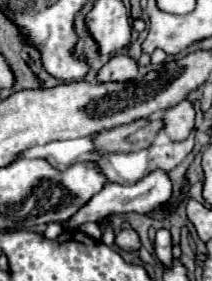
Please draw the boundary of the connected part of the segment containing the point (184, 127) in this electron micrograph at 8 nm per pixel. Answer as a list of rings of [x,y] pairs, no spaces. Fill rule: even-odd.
[[[184,99],[164,113],[164,121],[166,121],[164,131],[170,135],[172,141],[182,141],[190,135],[190,131],[194,127],[194,117],[196,117],[194,103]]]

